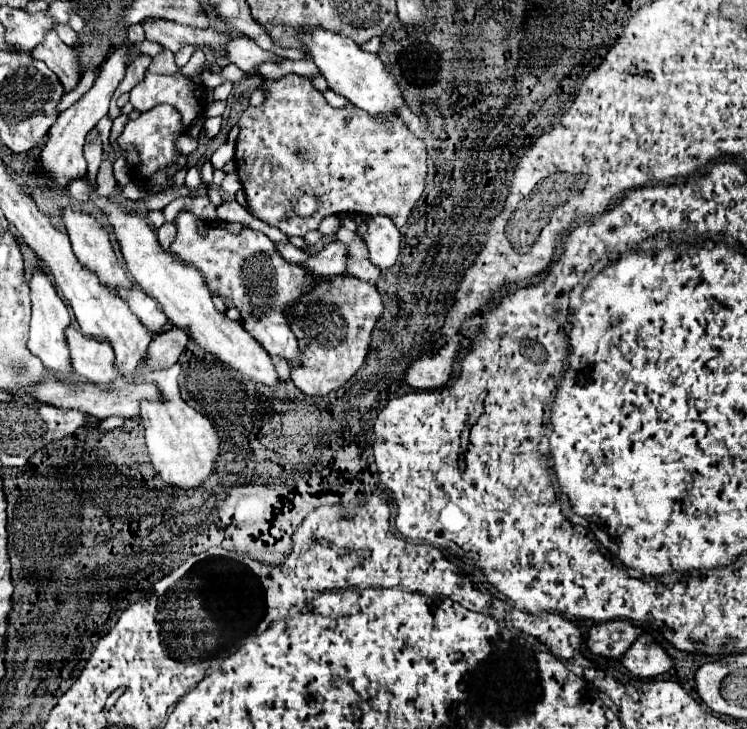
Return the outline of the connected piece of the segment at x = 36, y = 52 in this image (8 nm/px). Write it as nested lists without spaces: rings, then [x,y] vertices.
[[[55,30],[45,32],[43,42],[39,42],[33,48],[31,56],[35,60],[43,60],[49,66],[49,70],[53,70],[59,76],[65,92],[73,90],[77,86],[77,82],[79,82],[77,52],[73,48],[69,48],[67,44],[63,44],[63,40],[57,36]]]

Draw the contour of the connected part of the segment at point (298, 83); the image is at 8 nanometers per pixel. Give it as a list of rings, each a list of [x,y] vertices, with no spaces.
[[[287,74],[279,80],[263,78],[263,90],[265,102],[257,108],[249,106],[237,120],[241,132],[235,154],[237,176],[243,182],[247,202],[257,218],[277,226],[287,236],[305,236],[309,230],[317,230],[323,218],[339,212],[383,214],[389,216],[397,228],[407,222],[415,202],[423,194],[427,148],[423,140],[409,132],[399,116],[387,120],[373,118],[353,104],[333,108],[323,94],[313,88],[311,80],[299,74]]]

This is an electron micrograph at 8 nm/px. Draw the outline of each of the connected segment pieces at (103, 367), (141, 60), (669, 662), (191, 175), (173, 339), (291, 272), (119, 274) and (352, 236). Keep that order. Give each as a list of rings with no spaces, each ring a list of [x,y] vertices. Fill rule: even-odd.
[[[73,326],[65,330],[65,340],[69,340],[73,372],[81,378],[97,386],[109,386],[117,378],[117,370],[113,368],[113,348],[107,342],[85,338]]]
[[[140,53],[127,67],[124,79],[121,81],[111,98],[108,114],[112,121],[121,113],[121,109],[116,104],[117,99],[123,93],[132,90],[132,88],[134,88],[139,82],[141,82],[141,80],[143,80],[146,74],[146,69],[151,62],[151,56]]]
[[[641,634],[621,656],[621,664],[639,678],[655,678],[673,666],[673,658],[649,634]]]
[[[197,166],[189,168],[187,178],[185,178],[185,186],[189,188],[189,192],[195,192],[199,186],[203,186],[203,182],[201,182],[201,172],[199,172]]]
[[[175,326],[167,332],[161,332],[155,336],[149,348],[149,360],[145,366],[155,366],[155,368],[169,368],[179,360],[179,354],[183,352],[185,344],[189,342],[189,332],[187,330],[177,330]]]
[[[183,210],[177,214],[177,238],[171,244],[171,252],[185,264],[201,270],[213,294],[219,294],[231,306],[241,310],[243,328],[253,334],[253,338],[257,338],[271,356],[281,356],[285,360],[299,356],[297,338],[291,332],[289,318],[285,318],[285,306],[289,308],[295,298],[305,290],[313,290],[319,282],[305,276],[305,270],[299,264],[283,260],[269,236],[251,228],[231,234],[211,224],[207,236],[199,236],[197,216]]]
[[[69,206],[69,208],[61,208],[61,218],[67,230],[67,236],[71,240],[73,252],[77,256],[77,260],[87,266],[89,270],[93,270],[103,284],[107,284],[111,290],[117,292],[117,288],[131,288],[131,280],[125,274],[125,268],[119,264],[111,242],[109,242],[109,232],[101,226],[101,222],[97,222],[97,218],[93,218],[89,212],[77,208],[77,206]]]
[[[342,227],[337,234],[335,234],[335,240],[341,242],[347,250],[347,272],[351,276],[357,276],[365,282],[371,282],[375,284],[379,280],[379,274],[381,270],[377,270],[369,258],[367,258],[367,250],[365,246],[361,244],[361,240],[357,238],[357,234],[353,230],[348,230]]]

